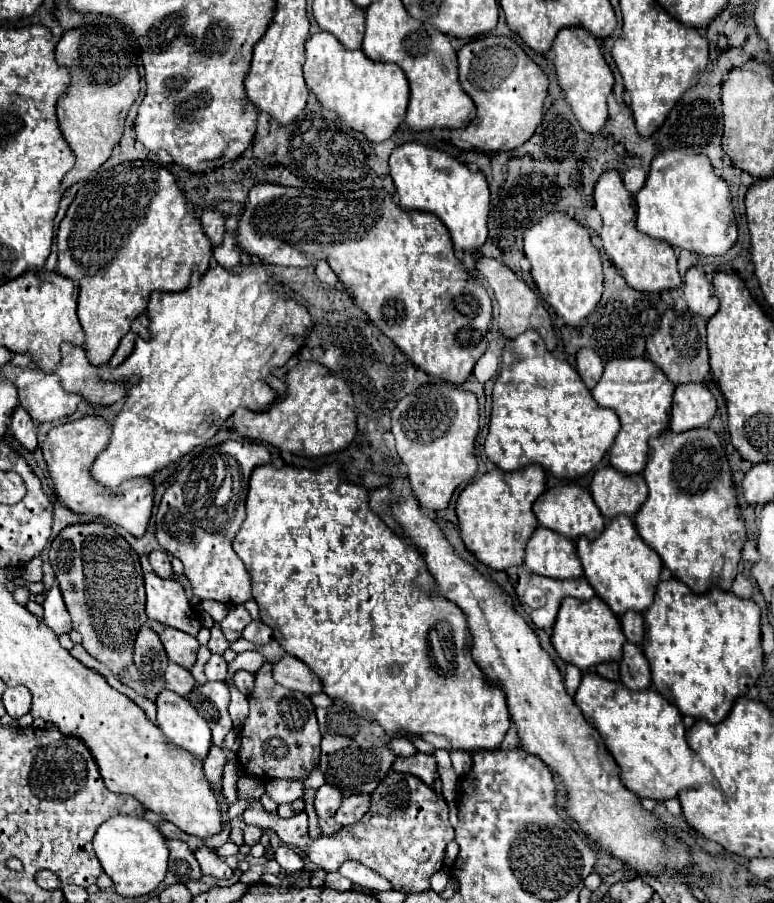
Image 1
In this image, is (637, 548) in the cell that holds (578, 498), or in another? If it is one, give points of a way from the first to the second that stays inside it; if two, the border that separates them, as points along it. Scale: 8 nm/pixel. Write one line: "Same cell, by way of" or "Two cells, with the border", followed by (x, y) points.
Two cells, with the border (576, 540), (582, 536), (590, 540), (596, 539), (605, 530), (606, 524), (609, 521)

